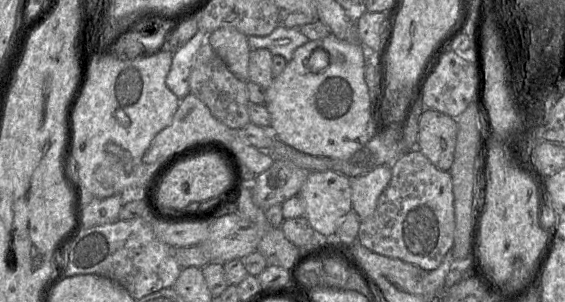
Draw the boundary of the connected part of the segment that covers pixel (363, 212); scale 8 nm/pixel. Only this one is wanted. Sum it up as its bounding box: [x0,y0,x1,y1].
[350,166,391,221]

